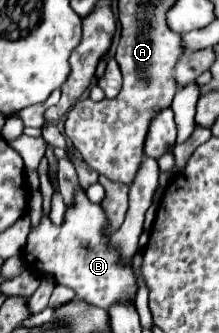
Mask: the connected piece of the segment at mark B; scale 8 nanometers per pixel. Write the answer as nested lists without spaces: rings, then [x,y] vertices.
[[[84,190],[74,192],[72,204],[66,206],[64,222],[54,224],[50,216],[42,214],[40,224],[30,228],[28,244],[24,256],[28,266],[32,266],[40,276],[48,276],[58,284],[70,286],[76,292],[78,300],[86,300],[98,308],[108,310],[116,302],[136,302],[136,274],[132,260],[124,262],[116,250],[112,250],[110,236],[106,234],[108,216],[100,204],[94,204],[86,198]]]

